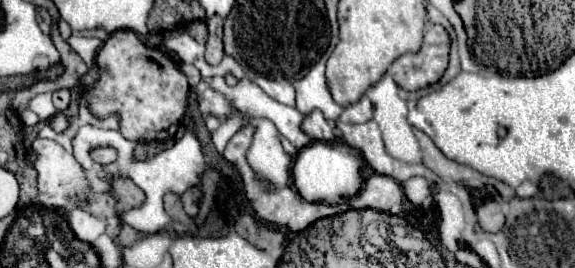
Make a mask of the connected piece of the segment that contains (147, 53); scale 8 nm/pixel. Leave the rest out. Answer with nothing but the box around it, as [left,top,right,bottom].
[84,29,190,141]

